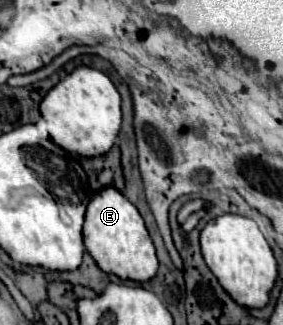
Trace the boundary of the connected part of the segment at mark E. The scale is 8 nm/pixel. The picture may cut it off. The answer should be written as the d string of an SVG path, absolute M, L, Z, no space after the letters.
M105 187L97 191L89 201L83 225L83 243L97 265L105 273L113 273L119 279L143 283L157 273L157 255L153 241L145 229L143 217L135 209L135 205L115 187Z

